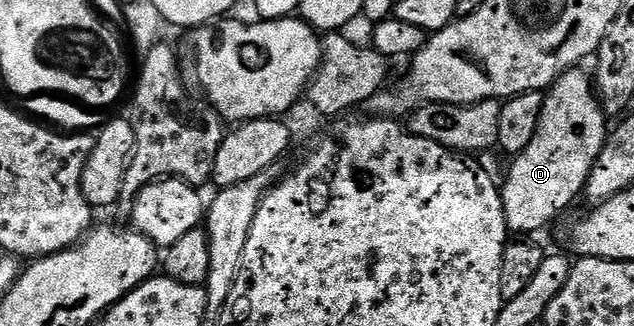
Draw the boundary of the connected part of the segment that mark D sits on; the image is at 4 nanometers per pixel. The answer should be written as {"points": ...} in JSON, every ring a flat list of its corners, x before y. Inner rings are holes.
{"points":[[580,67,569,69,544,93,542,115,538,119,538,131,534,131,534,139,530,139,526,151,511,158,512,166,509,169,507,166,500,198,504,204,504,218,513,234,536,235,532,233,546,228,576,196,579,198,604,142,608,140,610,125,604,122,606,114,600,108,600,98,596,95,593,78,589,74,587,77,582,70]]}

